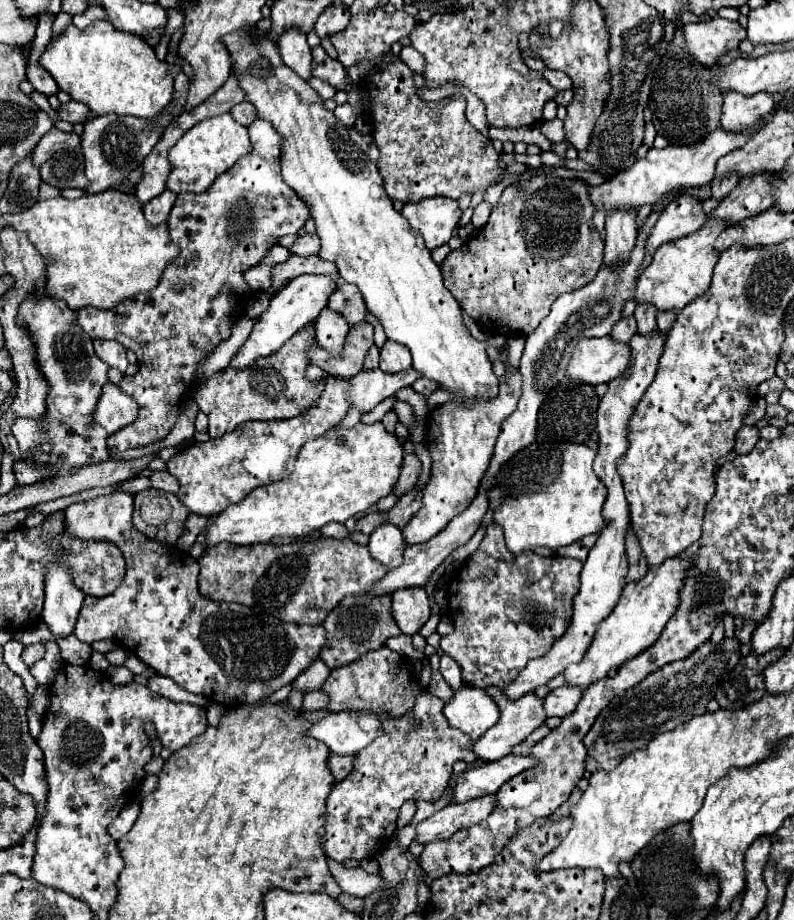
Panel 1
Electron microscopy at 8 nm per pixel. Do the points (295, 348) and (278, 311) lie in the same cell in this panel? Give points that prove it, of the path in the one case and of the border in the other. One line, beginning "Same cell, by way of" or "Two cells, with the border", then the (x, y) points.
Two cells, with the border (229, 367), (235, 370), (245, 369), (254, 364), (259, 358), (269, 357), (271, 354), (278, 352), (301, 328), (315, 320)

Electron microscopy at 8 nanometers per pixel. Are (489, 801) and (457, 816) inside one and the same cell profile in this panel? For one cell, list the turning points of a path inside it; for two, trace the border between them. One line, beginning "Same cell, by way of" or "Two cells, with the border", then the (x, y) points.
Same cell, by way of (462, 818)

